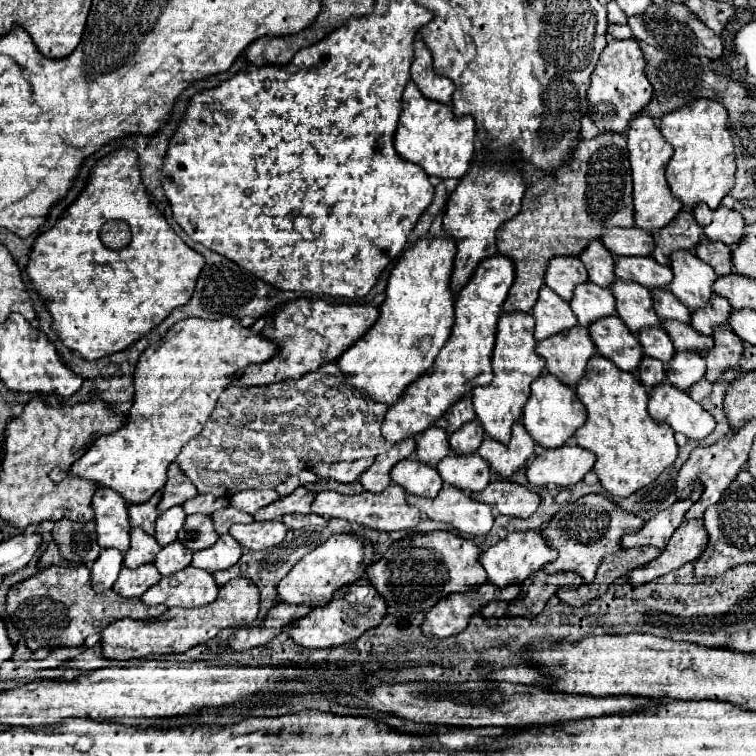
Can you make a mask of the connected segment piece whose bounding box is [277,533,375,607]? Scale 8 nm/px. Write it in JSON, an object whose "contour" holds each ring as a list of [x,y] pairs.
{"contour":[[[351,533],[333,535],[331,539],[327,539],[323,545],[315,547],[313,551],[309,551],[301,561],[293,565],[293,569],[277,585],[277,599],[291,605],[303,605],[303,603],[309,607],[327,605],[333,593],[339,587],[357,581],[373,559],[375,559],[373,547],[367,539],[363,545],[363,541],[357,535],[351,535]]]}

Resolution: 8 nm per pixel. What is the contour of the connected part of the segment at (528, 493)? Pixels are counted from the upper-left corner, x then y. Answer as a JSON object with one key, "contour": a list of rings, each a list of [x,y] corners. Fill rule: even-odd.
{"contour":[[[507,479],[491,481],[489,487],[485,487],[479,493],[473,493],[473,499],[487,503],[499,515],[519,519],[527,519],[529,515],[533,515],[541,501],[541,497],[535,491]]]}

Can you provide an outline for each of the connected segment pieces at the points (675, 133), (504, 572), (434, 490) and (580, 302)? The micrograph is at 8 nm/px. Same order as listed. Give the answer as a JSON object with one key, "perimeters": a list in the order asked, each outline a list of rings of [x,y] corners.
{"perimeters":[[[[697,99],[683,109],[667,113],[659,125],[667,143],[673,145],[673,157],[667,163],[667,183],[683,207],[693,209],[699,203],[717,209],[721,199],[733,189],[735,153],[727,131],[727,109],[717,101]]],[[[525,531],[525,533],[511,533],[507,535],[505,539],[501,539],[499,543],[491,545],[481,557],[481,565],[483,569],[487,571],[487,579],[489,583],[493,583],[495,587],[503,589],[503,587],[509,587],[509,585],[519,585],[523,583],[531,573],[539,571],[543,565],[551,563],[553,557],[557,557],[557,553],[553,553],[539,531]]],[[[405,459],[397,463],[391,469],[391,479],[395,485],[401,485],[407,493],[419,497],[437,497],[443,487],[437,469],[417,459]]],[[[591,281],[575,289],[573,301],[569,305],[583,327],[589,327],[591,323],[615,313],[615,297],[611,289],[601,289]]]]}

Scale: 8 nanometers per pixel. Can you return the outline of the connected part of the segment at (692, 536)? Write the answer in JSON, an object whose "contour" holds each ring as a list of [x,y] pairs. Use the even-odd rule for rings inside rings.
{"contour":[[[703,521],[681,523],[679,529],[673,533],[671,541],[667,543],[665,551],[651,563],[633,569],[629,573],[629,581],[633,585],[643,585],[665,573],[677,571],[685,563],[693,563],[705,551],[705,545],[707,545],[707,533]]]}

